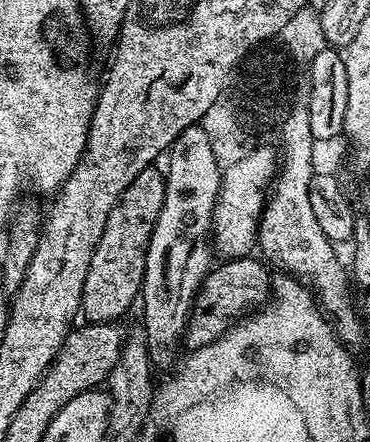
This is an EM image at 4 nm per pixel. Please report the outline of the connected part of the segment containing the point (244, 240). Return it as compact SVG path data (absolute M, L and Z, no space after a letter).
M259 146L257 148L249 149L245 154L235 157L230 163L232 164L229 167L227 165L223 169L223 172L221 173L220 190L219 190L218 200L215 202L214 216L212 217L212 233L211 233L212 244L213 247L215 248L215 251L219 255L221 253L222 254L221 257L224 257L225 259L245 257L251 251L249 250L251 246L253 249L253 246L255 245L255 242L257 241L258 238L261 212L264 210L264 205L267 202L267 195L269 193L269 190L271 189L271 184L278 173L278 154L273 147Z

